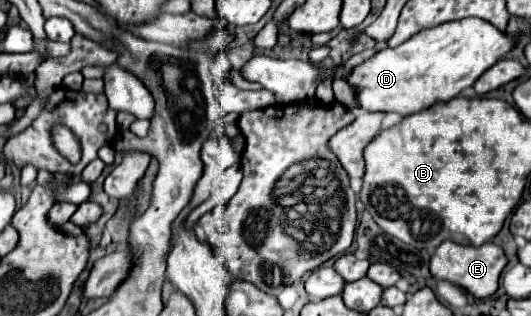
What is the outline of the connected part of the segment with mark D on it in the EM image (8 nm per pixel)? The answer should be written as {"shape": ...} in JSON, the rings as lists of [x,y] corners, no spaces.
{"shape":[[[461,18],[421,30],[397,48],[383,48],[355,66],[343,80],[357,90],[357,110],[397,112],[409,116],[439,100],[451,100],[501,60],[513,46],[513,38],[499,32],[487,20]]]}

